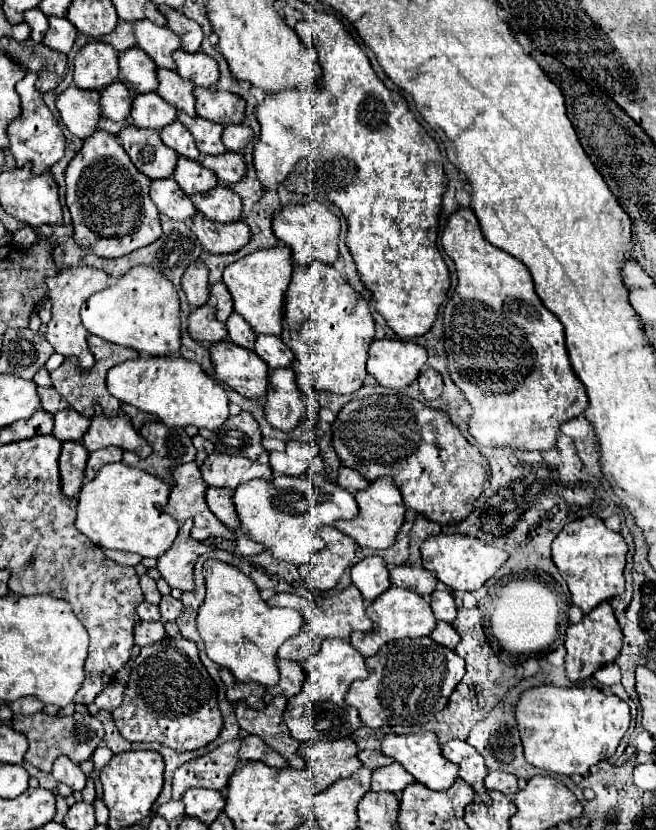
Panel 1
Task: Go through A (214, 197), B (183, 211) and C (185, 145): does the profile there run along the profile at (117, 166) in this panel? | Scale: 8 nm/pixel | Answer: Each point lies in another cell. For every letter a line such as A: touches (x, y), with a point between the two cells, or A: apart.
A: apart
B: touches (151, 199)
C: apart

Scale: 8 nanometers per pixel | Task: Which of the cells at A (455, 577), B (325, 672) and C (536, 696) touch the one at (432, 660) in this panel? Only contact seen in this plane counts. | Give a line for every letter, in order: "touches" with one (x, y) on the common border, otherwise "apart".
A: apart
B: touches (349, 688)
C: apart

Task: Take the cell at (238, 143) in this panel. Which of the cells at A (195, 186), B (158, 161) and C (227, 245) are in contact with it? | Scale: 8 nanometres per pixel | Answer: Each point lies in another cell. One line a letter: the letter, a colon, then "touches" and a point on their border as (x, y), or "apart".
A: apart
B: apart
C: apart

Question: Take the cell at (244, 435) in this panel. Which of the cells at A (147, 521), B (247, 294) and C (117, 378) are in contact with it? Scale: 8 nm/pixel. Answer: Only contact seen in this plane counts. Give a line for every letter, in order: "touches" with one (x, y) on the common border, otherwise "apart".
A: apart
B: apart
C: touches (217, 428)

